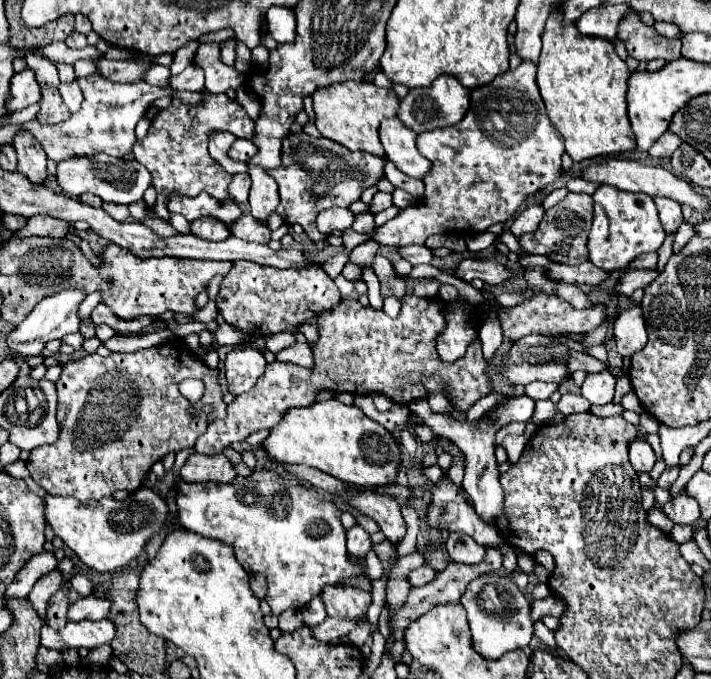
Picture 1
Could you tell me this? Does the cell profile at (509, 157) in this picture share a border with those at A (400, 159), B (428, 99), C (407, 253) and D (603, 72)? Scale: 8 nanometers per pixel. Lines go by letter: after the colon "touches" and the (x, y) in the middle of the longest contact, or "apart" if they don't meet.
A: touches (424, 156)
B: touches (452, 125)
C: touches (411, 243)
D: touches (545, 109)

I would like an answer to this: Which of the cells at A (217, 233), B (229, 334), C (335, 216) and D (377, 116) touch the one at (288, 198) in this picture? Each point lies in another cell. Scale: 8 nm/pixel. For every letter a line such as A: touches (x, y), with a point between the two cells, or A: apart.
A: apart
B: apart
C: touches (326, 209)
D: touches (350, 149)

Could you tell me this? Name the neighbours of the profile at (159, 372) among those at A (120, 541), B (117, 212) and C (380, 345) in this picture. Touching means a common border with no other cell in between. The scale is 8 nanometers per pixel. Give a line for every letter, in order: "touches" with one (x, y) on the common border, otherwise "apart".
A: touches (78, 498)
B: apart
C: touches (209, 423)

